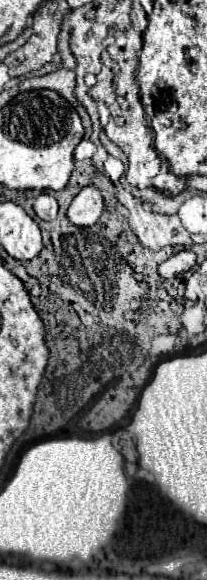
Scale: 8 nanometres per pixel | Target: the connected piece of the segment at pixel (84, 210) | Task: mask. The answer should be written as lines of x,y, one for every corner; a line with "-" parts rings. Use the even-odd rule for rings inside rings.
95,186
83,188
67,210
67,220
79,228
93,226
103,212
103,196

